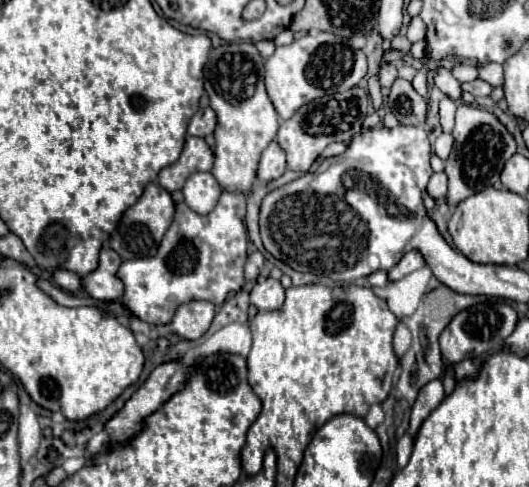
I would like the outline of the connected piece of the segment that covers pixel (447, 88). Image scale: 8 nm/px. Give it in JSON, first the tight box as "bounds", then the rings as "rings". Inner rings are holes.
{"bounds":[435,67,463,101],"rings":[[[437,67],[435,85],[437,85],[447,97],[451,97],[453,101],[461,99],[461,93],[463,93],[463,91],[461,91],[461,83],[451,75],[449,69],[445,69],[445,67]]]}

